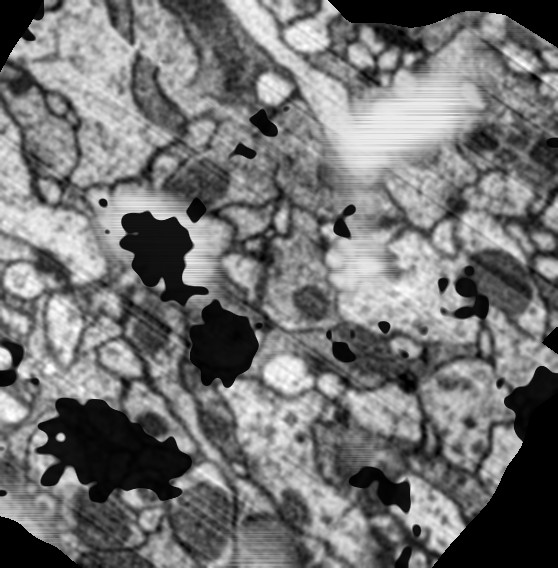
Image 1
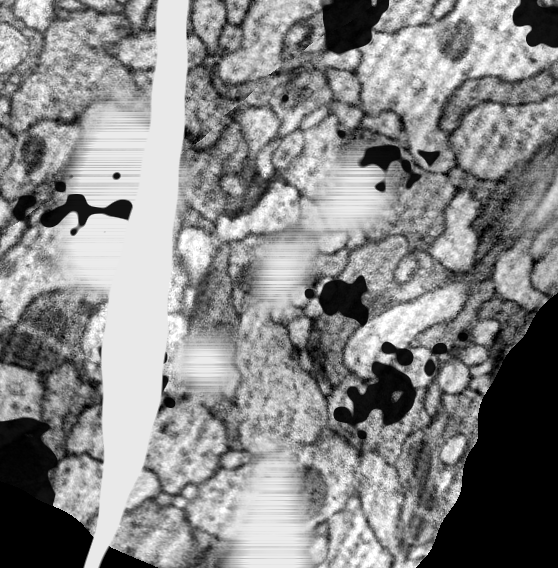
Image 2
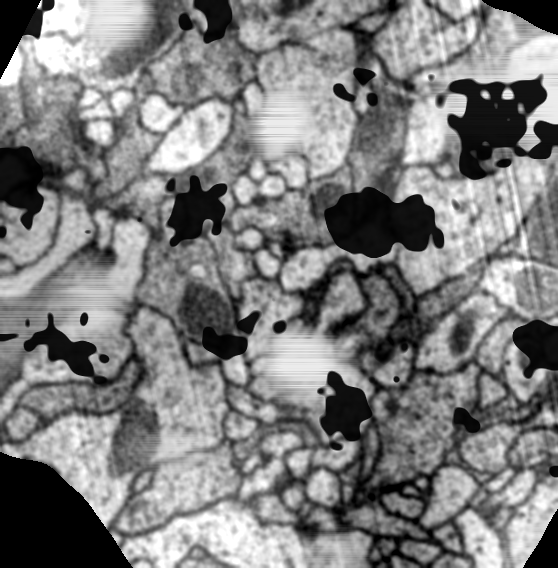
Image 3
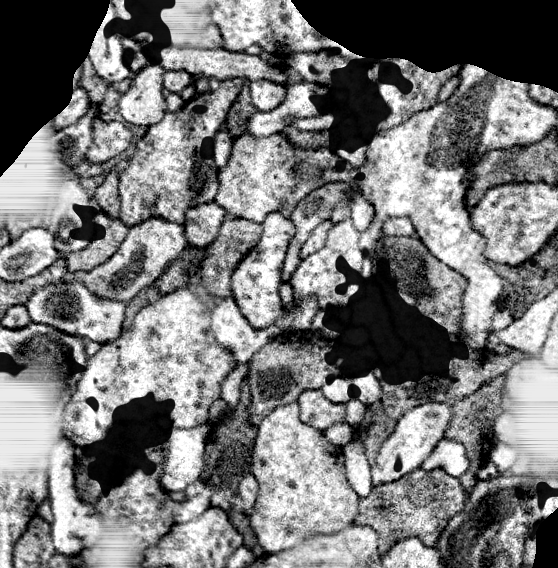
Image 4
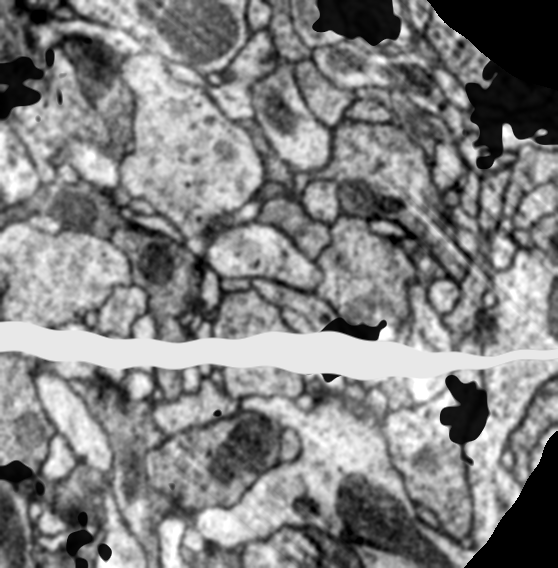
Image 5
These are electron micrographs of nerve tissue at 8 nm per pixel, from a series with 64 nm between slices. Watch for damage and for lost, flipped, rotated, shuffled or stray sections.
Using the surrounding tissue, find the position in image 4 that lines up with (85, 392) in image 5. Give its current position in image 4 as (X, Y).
(378, 439)

